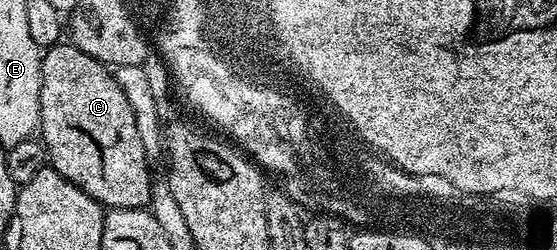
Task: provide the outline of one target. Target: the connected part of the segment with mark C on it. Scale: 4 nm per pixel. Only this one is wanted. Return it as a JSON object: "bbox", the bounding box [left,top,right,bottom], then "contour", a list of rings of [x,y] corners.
{"bbox":[40,42,151,209],"contour":[[[59,42],[42,52],[42,85],[40,86],[40,140],[46,149],[49,167],[55,168],[57,172],[68,182],[75,184],[84,194],[88,194],[103,209],[112,208],[146,208],[150,202],[150,177],[151,166],[145,156],[144,145],[140,140],[140,133],[136,126],[136,118],[133,116],[132,106],[125,97],[124,90],[117,84],[115,73],[109,67],[96,58],[84,54],[84,50],[77,48],[73,42]]]}

